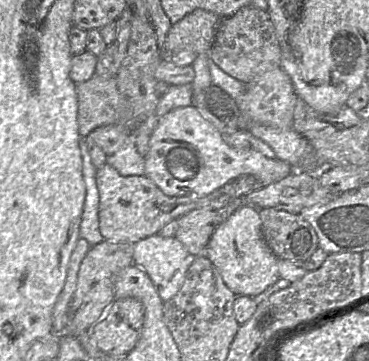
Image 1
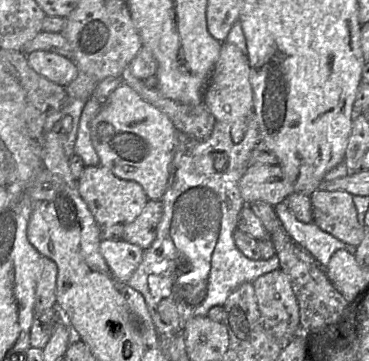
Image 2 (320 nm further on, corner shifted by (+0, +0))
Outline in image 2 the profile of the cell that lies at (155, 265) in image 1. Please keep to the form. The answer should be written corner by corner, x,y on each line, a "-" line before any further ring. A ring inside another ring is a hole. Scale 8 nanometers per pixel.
102,240
99,250
113,275
127,282
142,261
144,250
124,240

